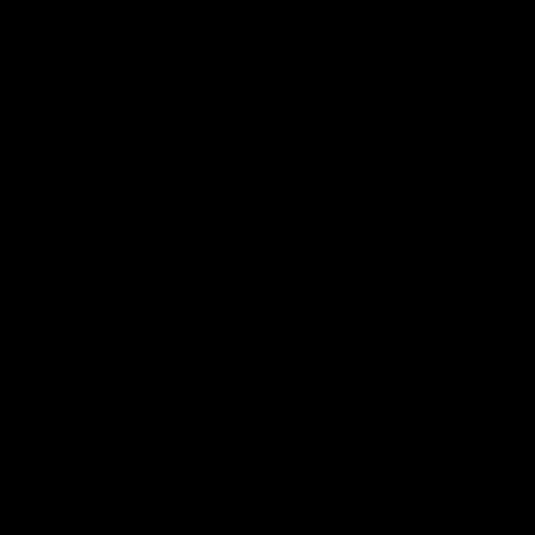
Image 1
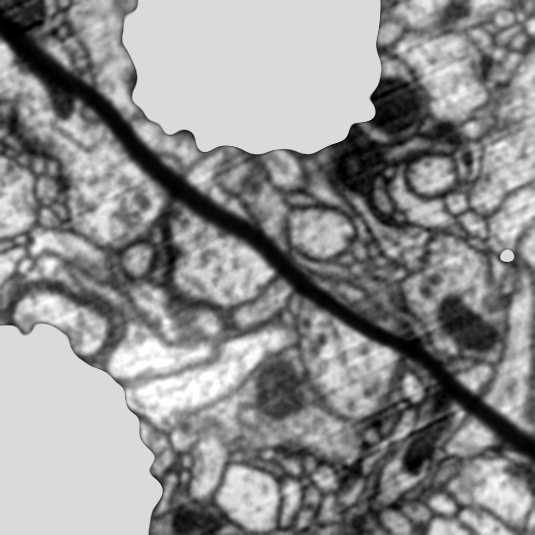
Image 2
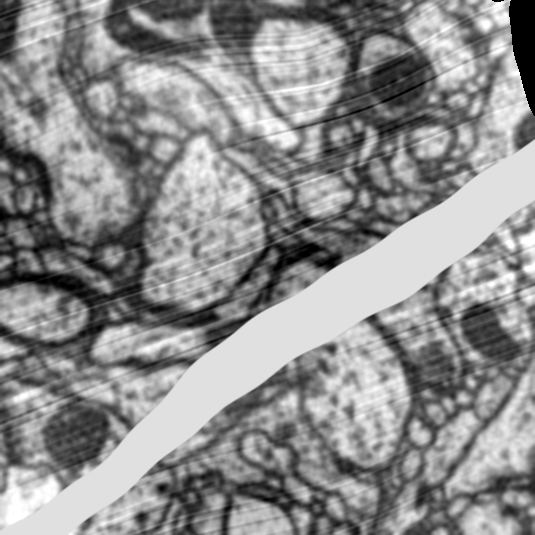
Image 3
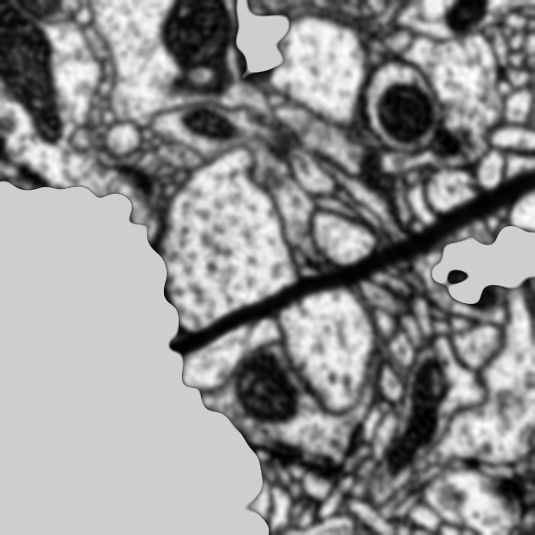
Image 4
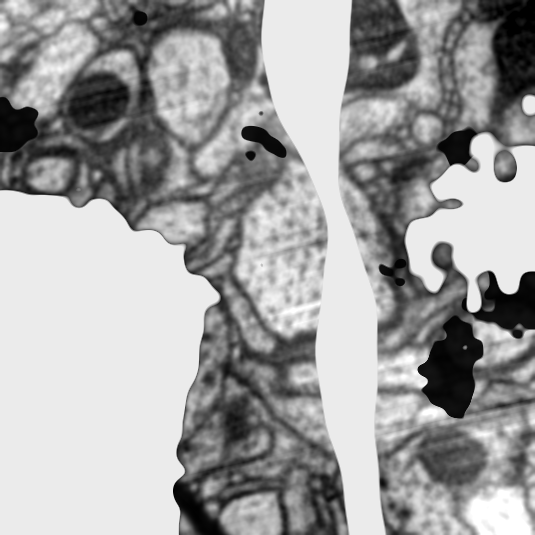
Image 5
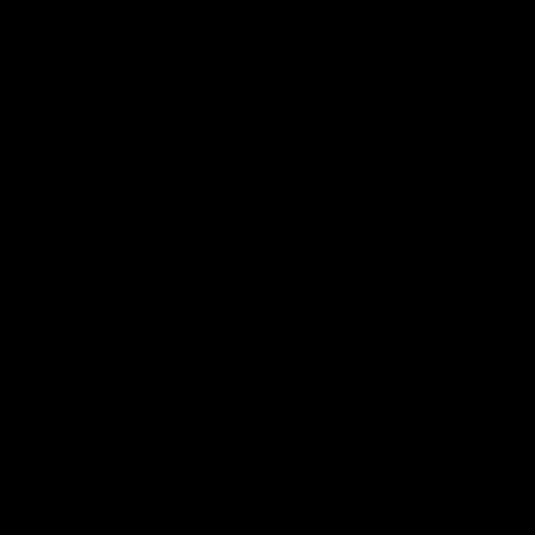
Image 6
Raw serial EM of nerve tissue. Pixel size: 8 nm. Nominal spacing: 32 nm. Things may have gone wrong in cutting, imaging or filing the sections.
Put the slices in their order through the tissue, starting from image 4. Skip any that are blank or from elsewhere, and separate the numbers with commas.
4, 2, 5, 3

